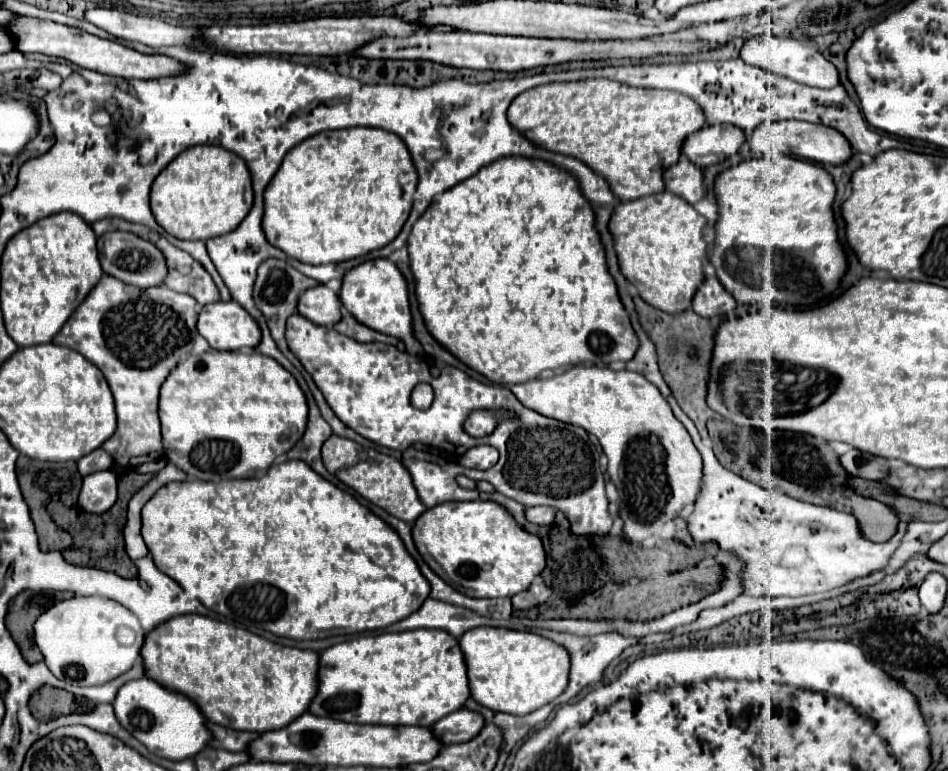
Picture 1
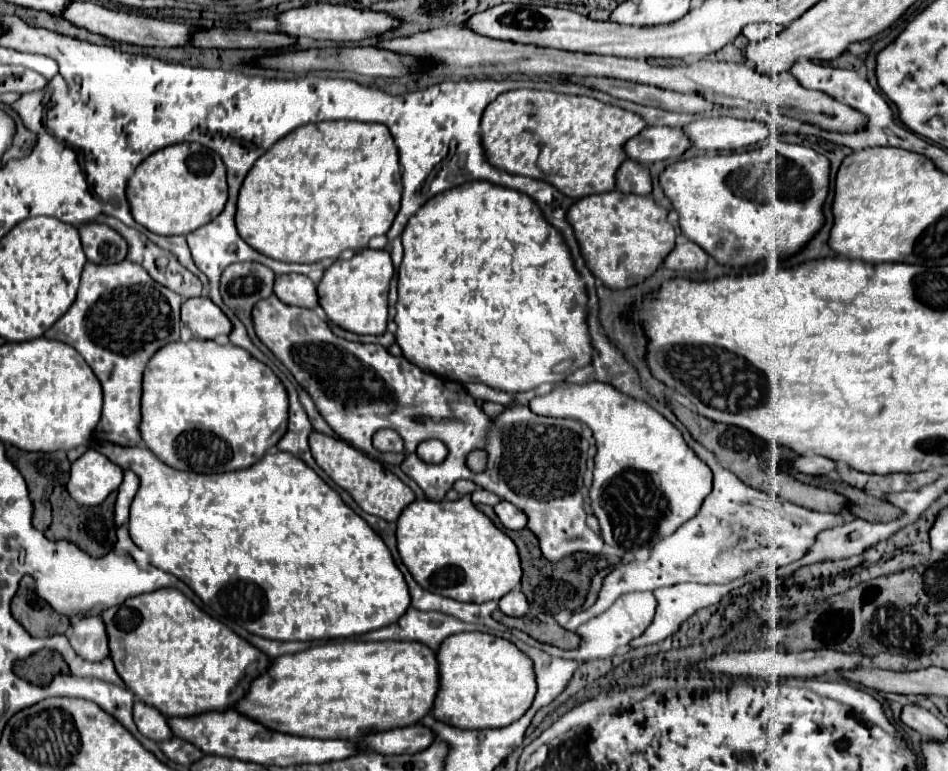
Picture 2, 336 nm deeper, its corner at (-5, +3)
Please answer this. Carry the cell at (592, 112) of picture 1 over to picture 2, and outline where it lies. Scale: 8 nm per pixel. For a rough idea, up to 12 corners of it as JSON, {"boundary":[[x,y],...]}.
{"boundary":[[501,93],[491,165],[573,199],[615,189],[647,123],[597,99]]}

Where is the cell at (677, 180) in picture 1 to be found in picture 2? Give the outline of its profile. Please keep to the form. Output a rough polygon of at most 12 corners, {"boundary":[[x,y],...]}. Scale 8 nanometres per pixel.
{"boundary":[[627,159],[619,167],[617,187],[651,195],[651,175],[643,163]]}

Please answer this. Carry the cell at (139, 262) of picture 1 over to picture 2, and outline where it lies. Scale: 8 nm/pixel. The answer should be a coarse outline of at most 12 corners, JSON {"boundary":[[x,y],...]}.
{"boundary":[[99,223],[79,227],[91,263],[127,259],[129,245],[115,229]]}

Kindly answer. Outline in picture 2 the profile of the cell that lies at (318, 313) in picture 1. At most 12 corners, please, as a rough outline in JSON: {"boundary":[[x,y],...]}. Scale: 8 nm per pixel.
{"boundary":[[279,275],[275,295],[287,305],[319,307],[307,275]]}

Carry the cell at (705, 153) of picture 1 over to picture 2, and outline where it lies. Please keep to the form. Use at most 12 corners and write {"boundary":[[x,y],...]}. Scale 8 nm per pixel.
{"boundary":[[645,127],[625,145],[649,165],[677,159],[691,145],[679,127]]}

